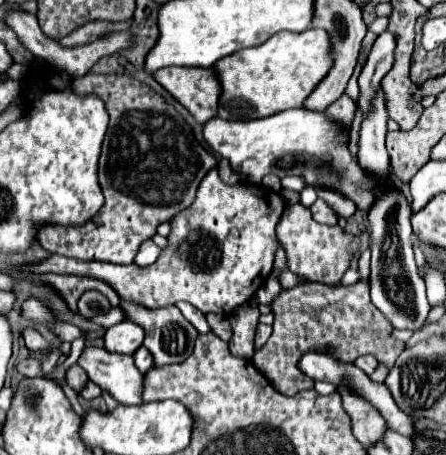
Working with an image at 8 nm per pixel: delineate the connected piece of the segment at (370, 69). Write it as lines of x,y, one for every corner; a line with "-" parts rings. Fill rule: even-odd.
384,31
372,45
372,51
370,51
370,57
358,77
358,83
360,83
360,101
358,105
362,107
364,115
368,113
368,101
372,99
374,91
378,89
382,77
392,69
392,63
394,63
394,49
396,49
396,37
390,33
390,31

